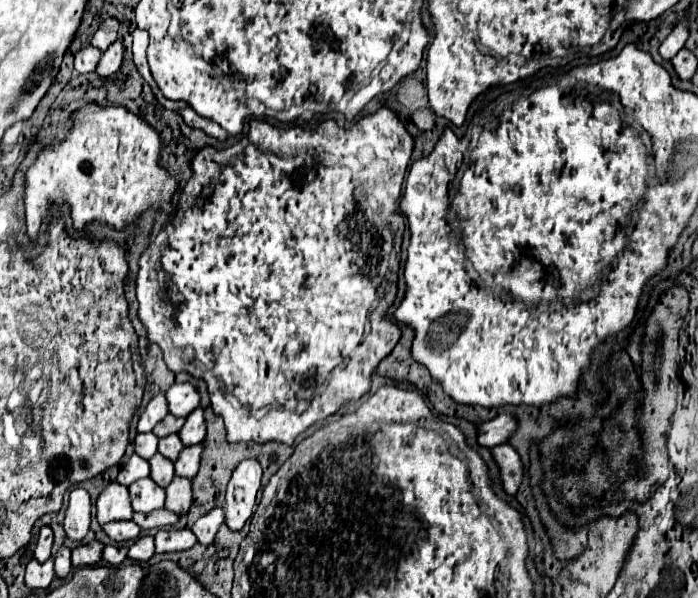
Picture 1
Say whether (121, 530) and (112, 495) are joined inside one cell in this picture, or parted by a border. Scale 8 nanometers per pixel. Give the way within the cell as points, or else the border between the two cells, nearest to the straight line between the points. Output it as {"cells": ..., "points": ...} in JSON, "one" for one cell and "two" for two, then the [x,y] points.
{"cells":"two","points":[[103,526],[109,522],[132,520]]}

